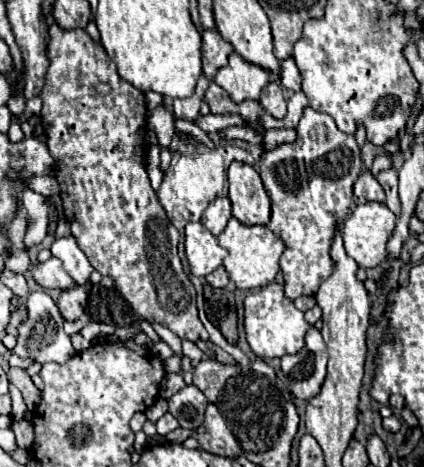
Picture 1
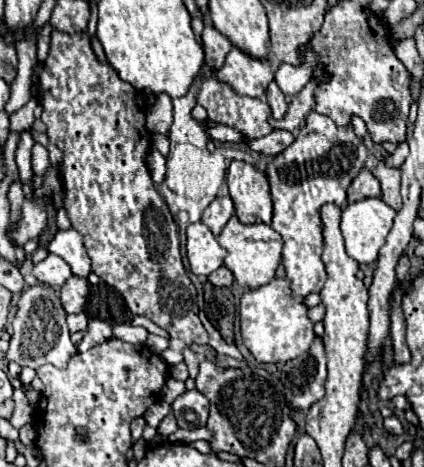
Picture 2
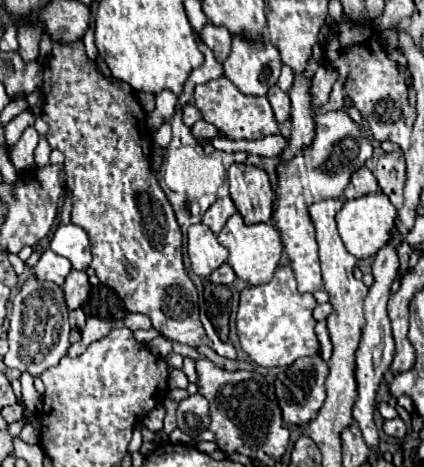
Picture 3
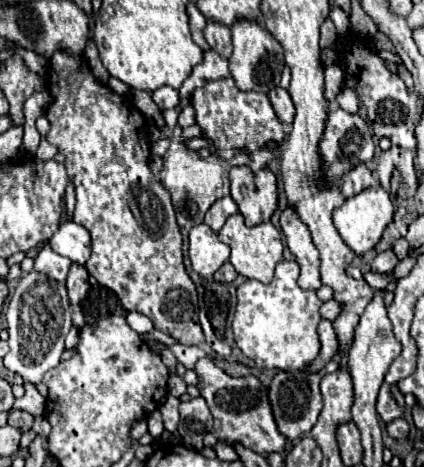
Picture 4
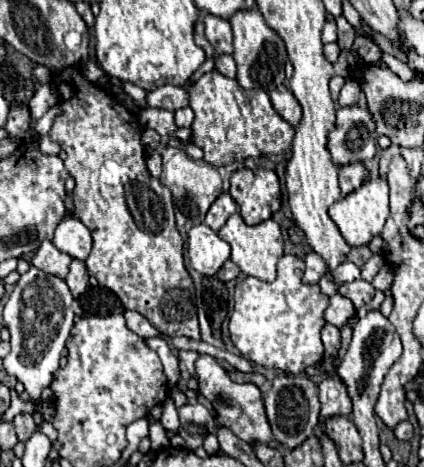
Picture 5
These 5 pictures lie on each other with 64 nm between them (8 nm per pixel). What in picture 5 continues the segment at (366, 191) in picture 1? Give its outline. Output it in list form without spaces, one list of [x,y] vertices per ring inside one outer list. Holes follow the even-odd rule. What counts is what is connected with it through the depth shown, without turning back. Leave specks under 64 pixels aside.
[[[356,162],[356,164],[342,166],[338,170],[338,176],[340,176],[340,190],[346,196],[346,194],[354,192],[356,188],[360,188],[360,184],[364,184],[368,180],[368,170],[364,168],[362,162]]]

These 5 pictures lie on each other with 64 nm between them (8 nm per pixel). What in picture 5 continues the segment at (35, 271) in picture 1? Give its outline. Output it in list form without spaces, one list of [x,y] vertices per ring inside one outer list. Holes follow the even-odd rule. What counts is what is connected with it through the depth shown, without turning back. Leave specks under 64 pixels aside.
[[[44,240],[32,258],[34,268],[38,268],[46,274],[58,276],[58,278],[66,278],[70,262],[72,262],[72,258],[68,254],[56,250],[50,240]]]

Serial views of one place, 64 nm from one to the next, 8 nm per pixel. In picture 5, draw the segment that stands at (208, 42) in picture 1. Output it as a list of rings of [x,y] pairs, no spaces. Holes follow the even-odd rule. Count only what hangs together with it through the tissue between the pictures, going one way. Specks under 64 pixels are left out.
[[[206,14],[206,38],[218,54],[232,54],[232,28],[230,22],[212,14]]]

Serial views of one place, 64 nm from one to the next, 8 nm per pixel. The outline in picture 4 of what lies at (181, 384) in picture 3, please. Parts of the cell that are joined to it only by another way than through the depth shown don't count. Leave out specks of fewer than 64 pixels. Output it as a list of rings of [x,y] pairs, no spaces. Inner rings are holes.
[[[172,374],[172,376],[168,378],[168,390],[170,390],[170,394],[174,394],[176,398],[182,396],[182,394],[186,392],[186,382],[184,382],[184,378],[178,376],[178,374]]]

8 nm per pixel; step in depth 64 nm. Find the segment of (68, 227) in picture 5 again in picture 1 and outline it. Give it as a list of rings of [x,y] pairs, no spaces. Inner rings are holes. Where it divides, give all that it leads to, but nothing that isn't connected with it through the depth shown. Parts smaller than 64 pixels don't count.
[[[68,236],[68,238],[58,238],[54,244],[52,244],[52,254],[56,258],[62,260],[66,272],[72,276],[72,280],[78,284],[78,286],[84,286],[88,280],[90,280],[90,274],[92,274],[92,264],[88,262],[86,254],[78,248],[74,236]]]

